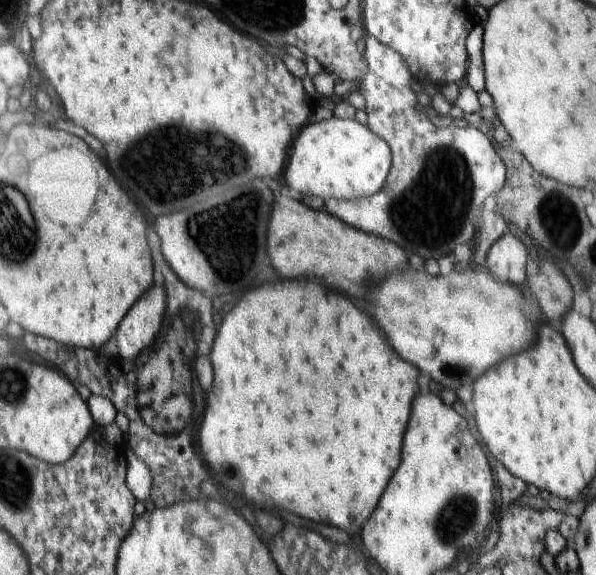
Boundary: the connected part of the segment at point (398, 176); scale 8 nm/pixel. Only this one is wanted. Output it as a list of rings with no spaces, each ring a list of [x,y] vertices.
[[[368,34],[365,38],[364,57],[367,72],[361,81],[359,93],[366,102],[368,129],[381,137],[391,151],[391,168],[384,185],[367,198],[324,200],[324,208],[353,228],[394,242],[404,249],[407,256],[416,253],[422,259],[436,259],[454,253],[458,245],[473,245],[478,230],[476,213],[490,195],[496,196],[504,187],[505,165],[491,141],[476,128],[456,125],[437,127],[430,122],[425,109],[416,99],[411,88],[412,75],[404,58],[394,49],[380,43]]]

